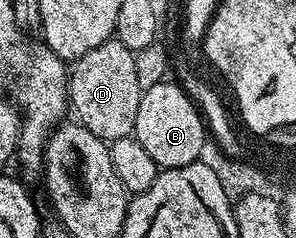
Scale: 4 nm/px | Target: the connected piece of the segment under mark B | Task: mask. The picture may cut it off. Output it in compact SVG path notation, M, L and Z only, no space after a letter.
M165 79L141 92L134 136L161 170L186 167L201 160L204 135L206 139L205 119L181 84Z

